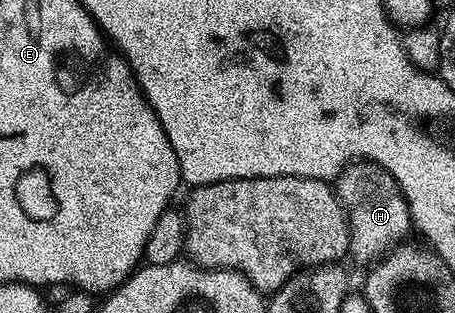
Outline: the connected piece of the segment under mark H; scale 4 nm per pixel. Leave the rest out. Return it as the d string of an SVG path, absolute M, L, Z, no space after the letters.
M355 160L347 164L333 183L333 188L342 202L346 218L350 221L350 248L348 254L351 259L354 257L358 262L373 263L395 244L401 243L405 239L402 237L406 233L411 233L412 223L406 197L402 195L402 190L396 184L394 177L383 166L379 166L377 162Z

